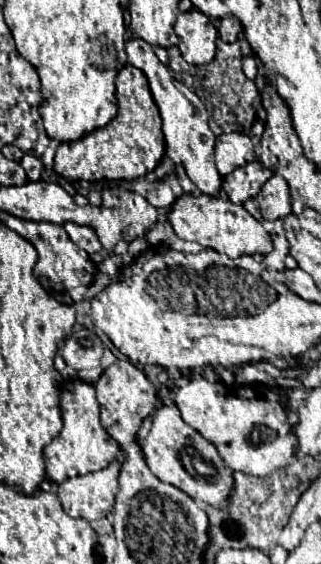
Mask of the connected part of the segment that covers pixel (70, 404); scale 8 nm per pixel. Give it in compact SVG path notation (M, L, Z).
M77 381L73 389L65 389L61 393L59 407L63 417L63 431L43 449L46 476L49 480L61 483L67 477L93 473L107 467L117 457L117 447L99 421L99 405L95 399L93 385Z

